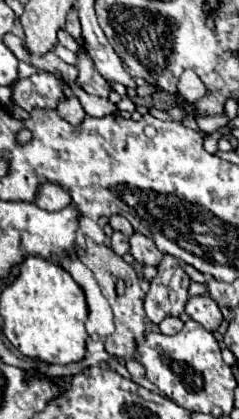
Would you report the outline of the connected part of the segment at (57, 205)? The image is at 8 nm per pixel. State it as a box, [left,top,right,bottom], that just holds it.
[35,184,73,210]

